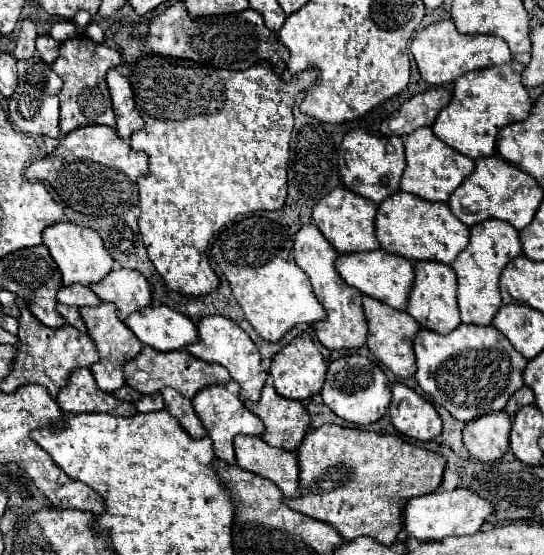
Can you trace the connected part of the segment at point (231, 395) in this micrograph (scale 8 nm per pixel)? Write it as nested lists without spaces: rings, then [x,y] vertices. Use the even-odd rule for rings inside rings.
[[[230,380],[222,386],[206,386],[204,390],[200,390],[200,394],[196,394],[192,398],[192,406],[196,410],[196,416],[200,418],[200,422],[204,424],[206,432],[208,432],[208,438],[212,440],[212,448],[214,448],[214,454],[228,462],[228,464],[236,464],[236,458],[234,458],[234,436],[238,434],[248,434],[248,436],[260,436],[264,432],[264,424],[262,420],[252,414],[244,402],[238,398],[238,390],[240,386]]]

